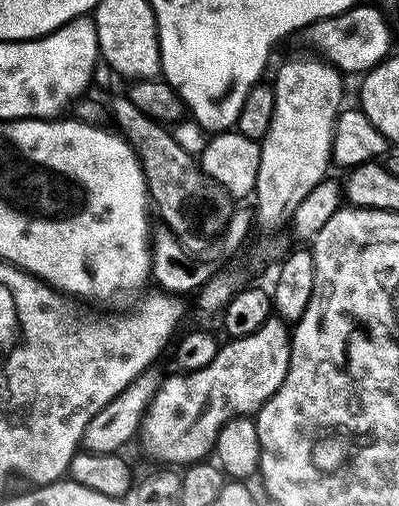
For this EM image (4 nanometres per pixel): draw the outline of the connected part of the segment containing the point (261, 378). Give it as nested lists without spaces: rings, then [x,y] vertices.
[[[272,317],[263,327],[254,334],[245,335],[243,338],[231,338],[227,344],[221,344],[216,357],[211,361],[214,365],[210,373],[214,375],[212,379],[212,390],[208,399],[208,404],[204,412],[194,423],[189,434],[179,438],[177,444],[163,451],[168,459],[197,459],[205,460],[213,450],[214,443],[218,439],[221,427],[234,418],[250,417],[257,414],[260,407],[276,393],[285,379],[289,369],[291,332],[283,320]]]

